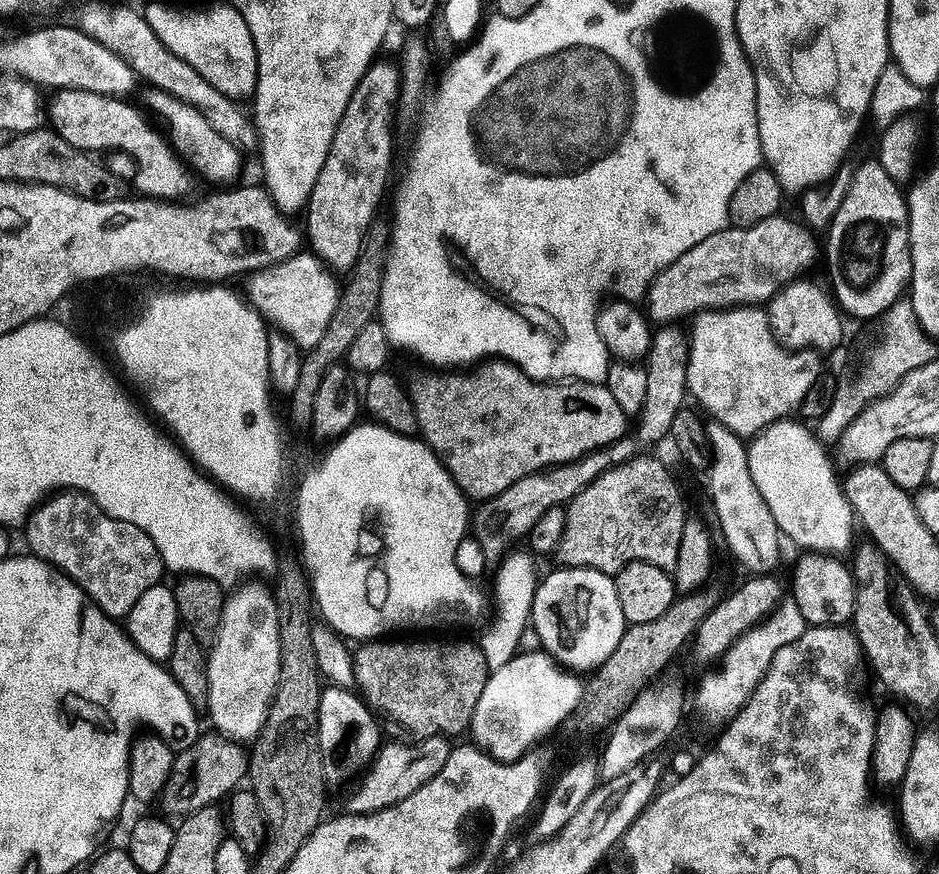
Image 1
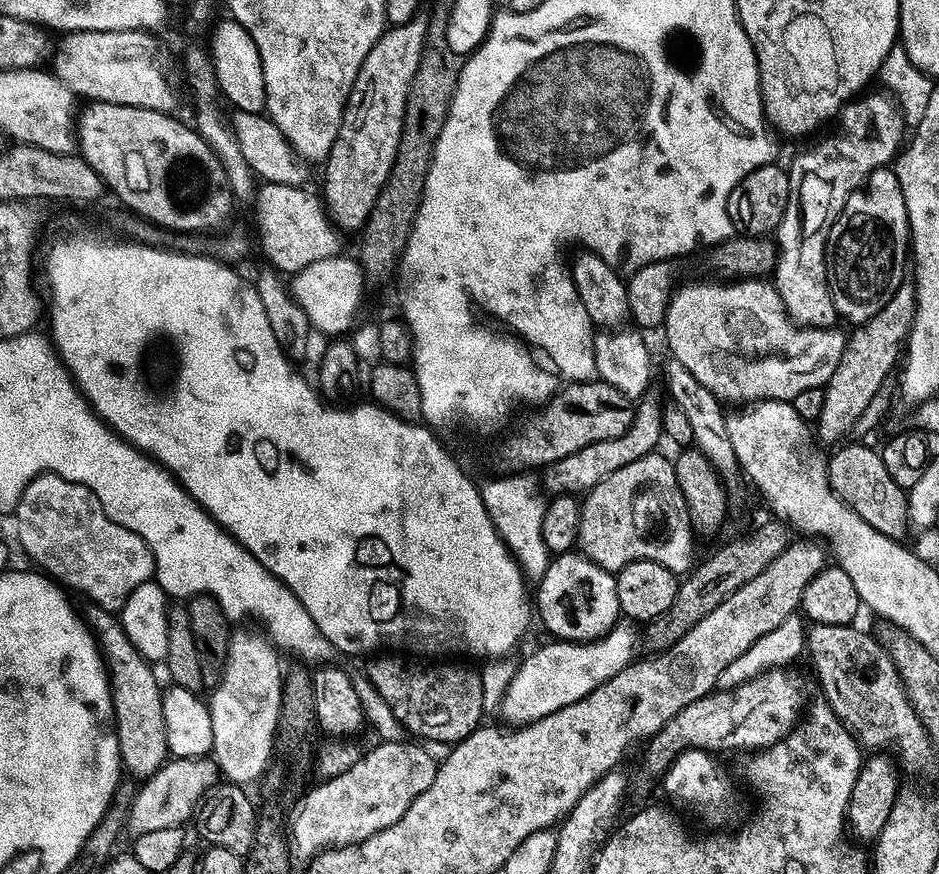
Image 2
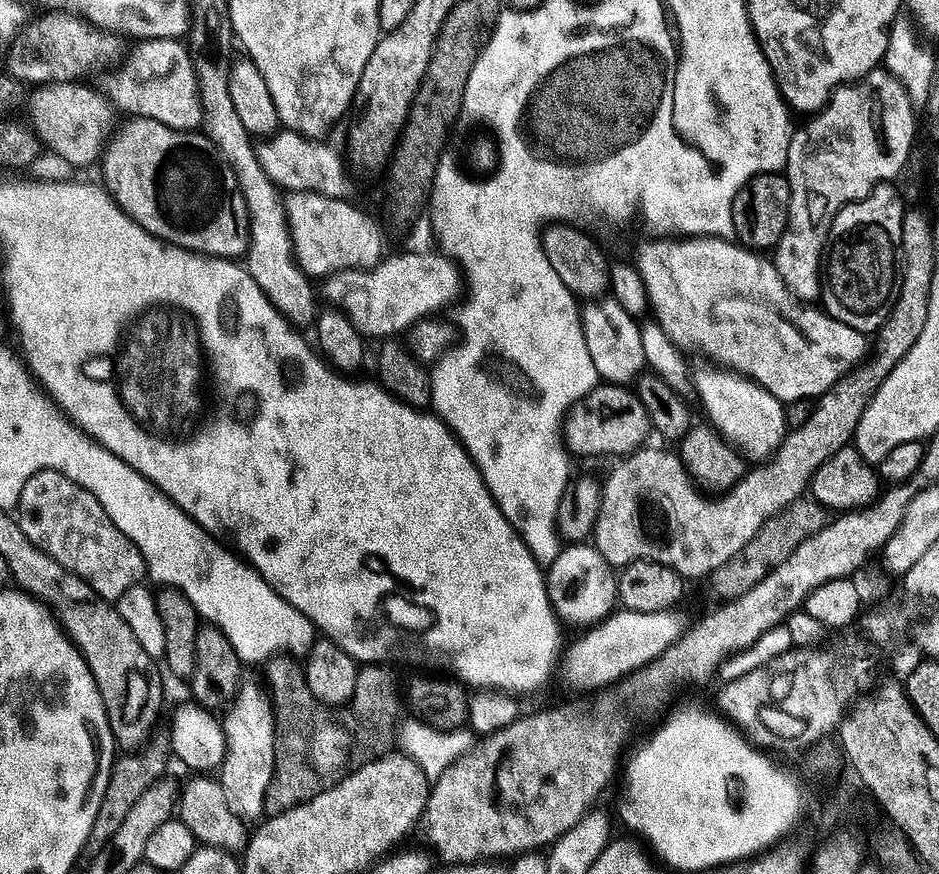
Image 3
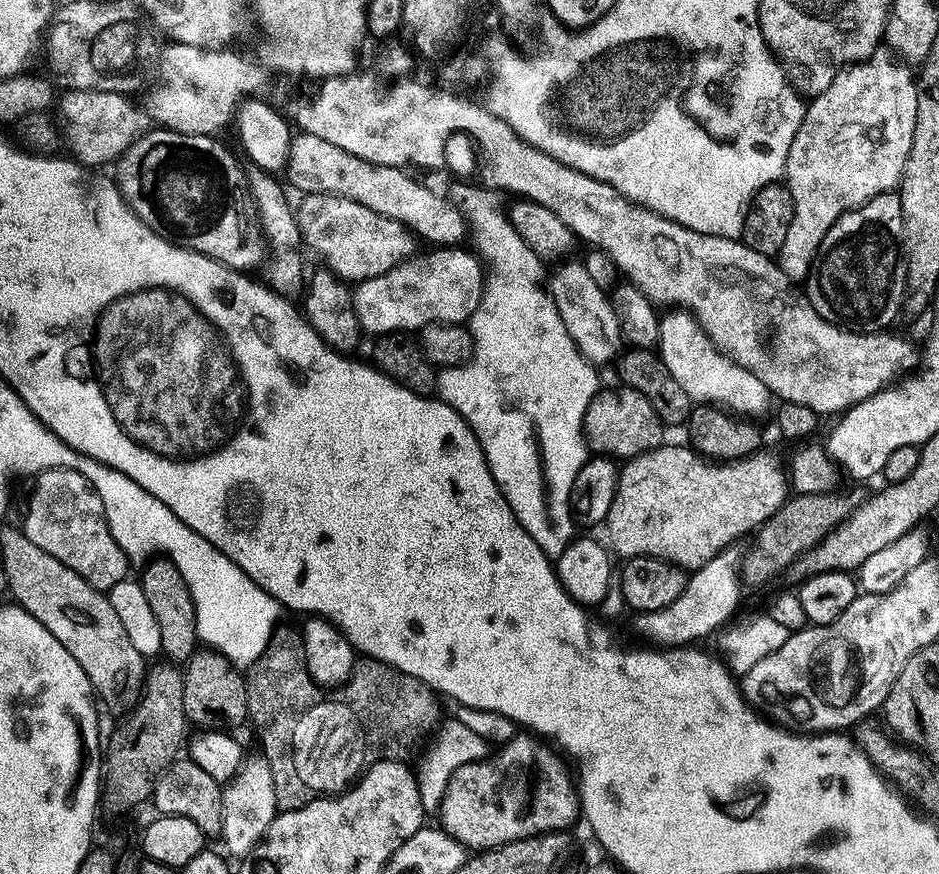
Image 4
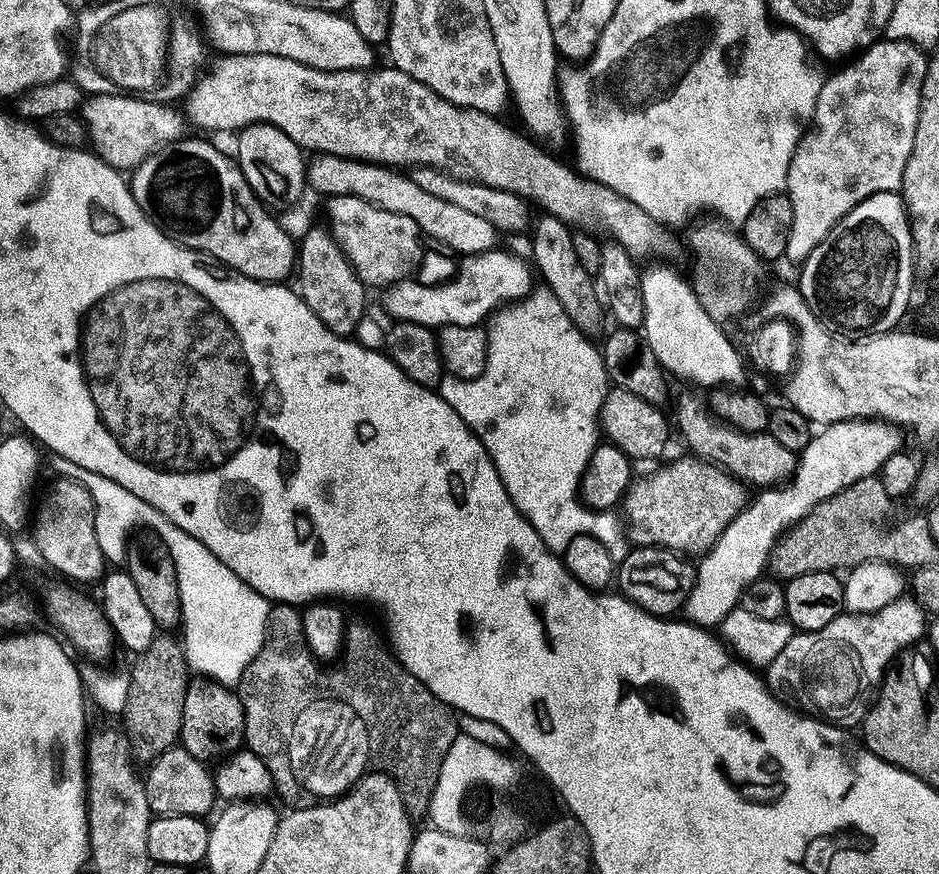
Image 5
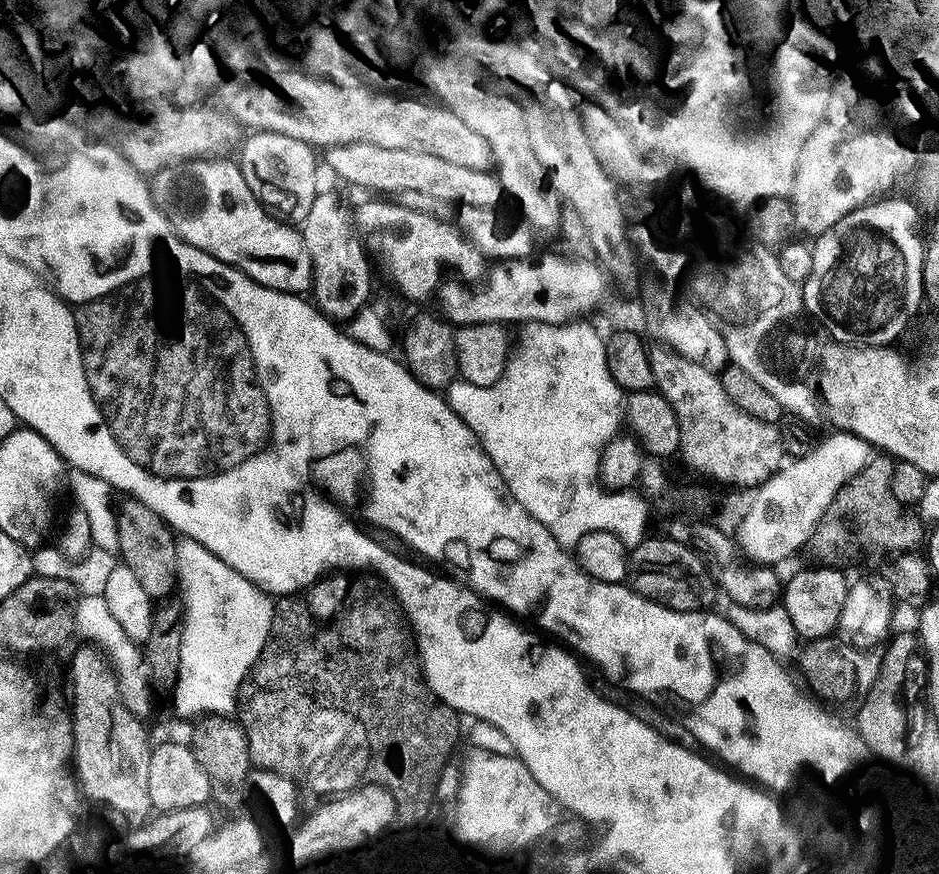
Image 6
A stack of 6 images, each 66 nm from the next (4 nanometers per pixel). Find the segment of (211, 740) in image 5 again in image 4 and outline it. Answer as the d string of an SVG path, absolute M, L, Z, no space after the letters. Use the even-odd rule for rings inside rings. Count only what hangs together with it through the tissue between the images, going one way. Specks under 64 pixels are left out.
M199 649L188 661L184 673L184 708L189 723L195 729L223 731L225 728L238 728L247 723L249 719L247 679L220 652Z

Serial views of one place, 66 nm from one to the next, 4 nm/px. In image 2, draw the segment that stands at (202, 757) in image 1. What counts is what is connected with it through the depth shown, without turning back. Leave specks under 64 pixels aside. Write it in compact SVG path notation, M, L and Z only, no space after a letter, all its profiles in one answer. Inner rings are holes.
M169 759L154 778L143 781L137 791L136 800L132 804L132 813L128 816L127 835L132 838L158 830L183 829L187 820L191 821L197 815L198 809L204 803L214 788L221 783L220 767L215 759L181 760Z

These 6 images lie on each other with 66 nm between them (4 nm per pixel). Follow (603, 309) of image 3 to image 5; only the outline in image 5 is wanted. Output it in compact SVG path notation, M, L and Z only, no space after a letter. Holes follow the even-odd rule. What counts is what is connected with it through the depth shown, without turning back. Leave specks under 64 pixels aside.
M544 214L541 217L534 224L536 238L532 242L531 259L539 275L541 272L548 282L547 291L560 301L564 314L575 322L581 332L592 334L591 332L600 328L600 304L602 308L601 297L600 300L596 297L596 288L592 285L595 284L594 277L585 270L582 262L578 262L578 250L574 250L573 229L553 216Z

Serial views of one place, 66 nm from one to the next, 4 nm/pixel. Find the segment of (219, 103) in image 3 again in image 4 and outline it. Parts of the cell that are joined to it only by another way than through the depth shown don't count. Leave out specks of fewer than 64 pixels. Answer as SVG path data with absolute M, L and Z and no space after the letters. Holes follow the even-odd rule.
M259 170L249 171L246 176L248 191L252 194L252 201L256 204L256 213L260 216L260 225L264 231L264 239L268 241L270 259L266 264L268 272L267 287L285 298L296 298L306 288L306 272L304 276L304 256L302 249L305 247L304 239L300 237L300 223L296 221L294 204L288 201L284 188L279 184L279 179L267 172Z

